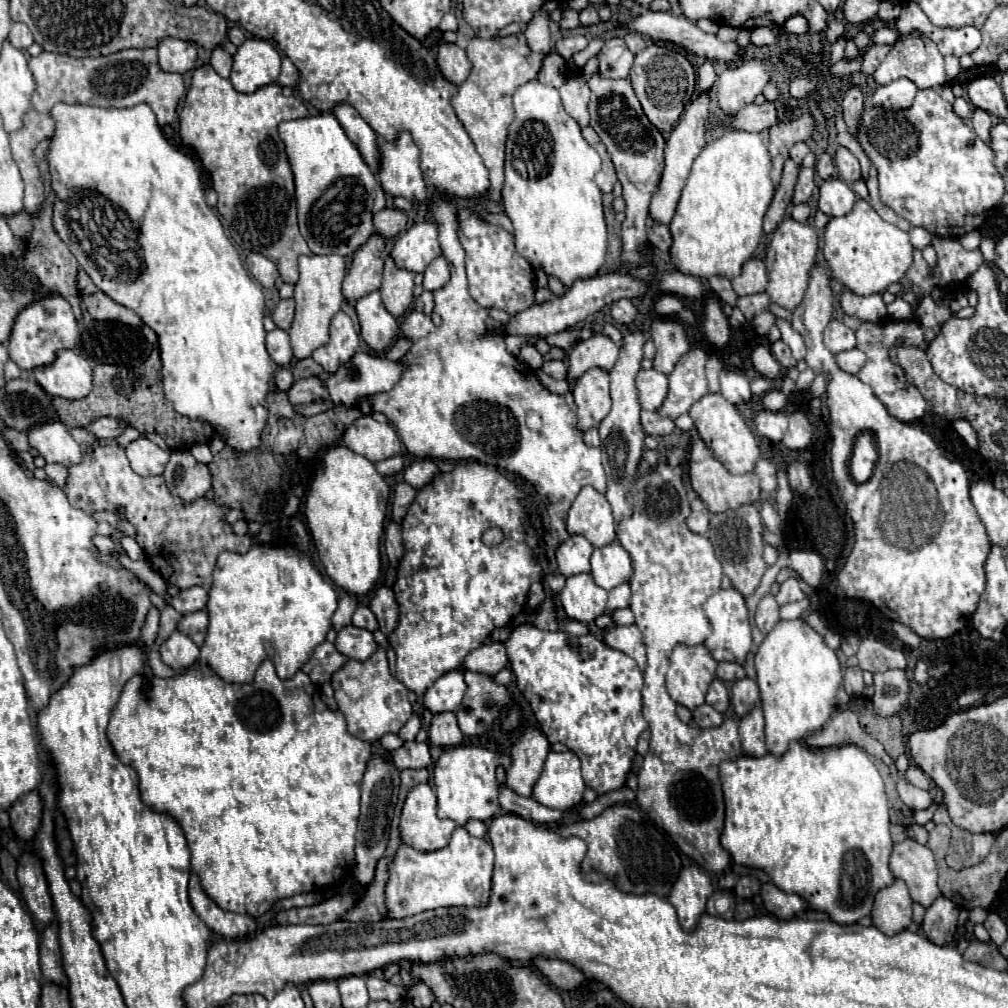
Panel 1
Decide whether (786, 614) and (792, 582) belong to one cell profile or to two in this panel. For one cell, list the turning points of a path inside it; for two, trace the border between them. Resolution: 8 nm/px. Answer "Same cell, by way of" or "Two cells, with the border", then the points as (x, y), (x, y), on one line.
Two cells, with the border (780, 606), (802, 601), (806, 595)

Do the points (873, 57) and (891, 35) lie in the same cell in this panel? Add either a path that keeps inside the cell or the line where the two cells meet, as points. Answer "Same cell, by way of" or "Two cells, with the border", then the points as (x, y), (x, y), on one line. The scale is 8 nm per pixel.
Two cells, with the border (872, 43), (877, 45), (894, 44)

